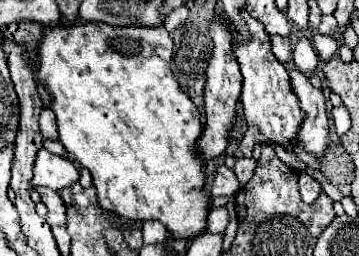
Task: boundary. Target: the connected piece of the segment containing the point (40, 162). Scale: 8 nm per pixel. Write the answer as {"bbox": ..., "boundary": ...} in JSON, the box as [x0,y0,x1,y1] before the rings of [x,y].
{"bbox":[32,147,80,191],"boundary":[[[44,147],[40,149],[34,161],[34,179],[32,179],[34,187],[50,187],[54,191],[60,191],[68,185],[78,183],[78,179],[80,179],[80,171],[76,161],[54,155]]]}

